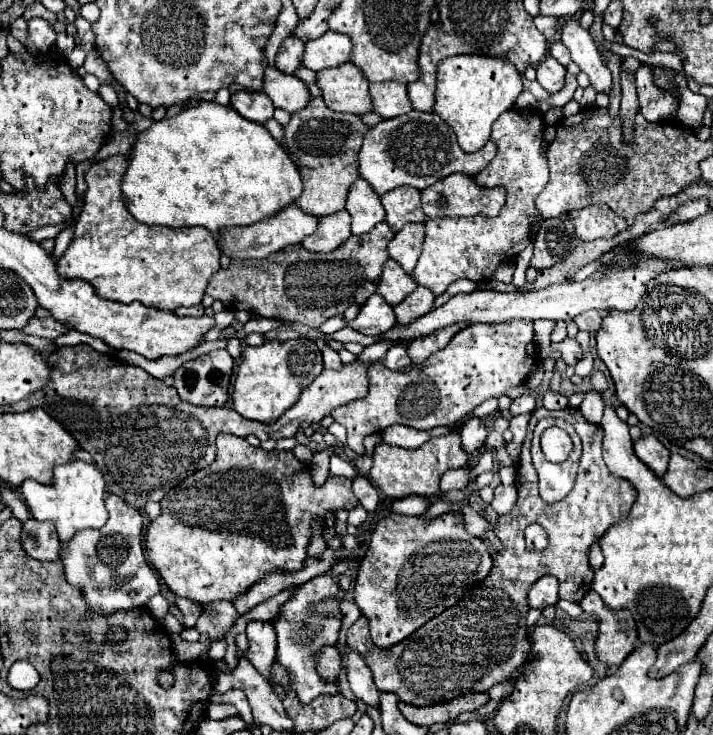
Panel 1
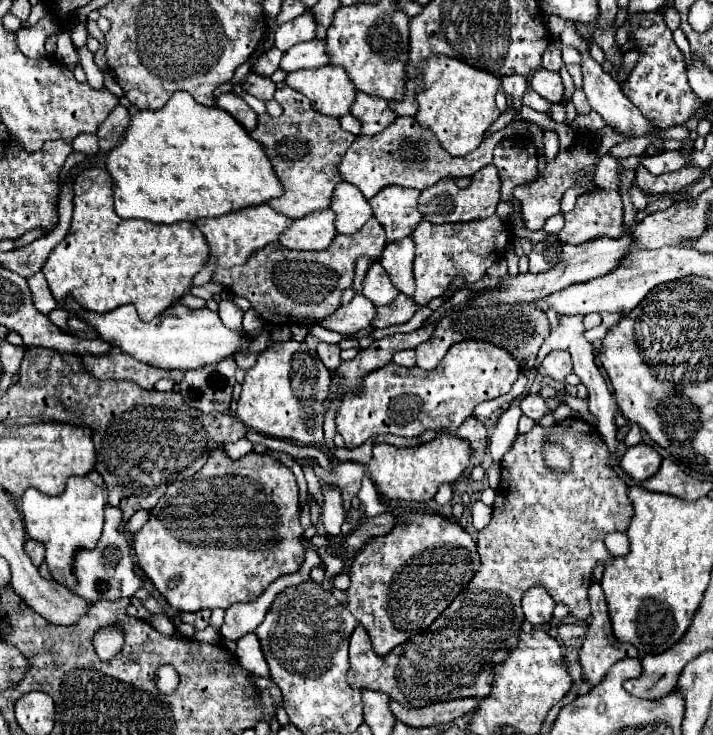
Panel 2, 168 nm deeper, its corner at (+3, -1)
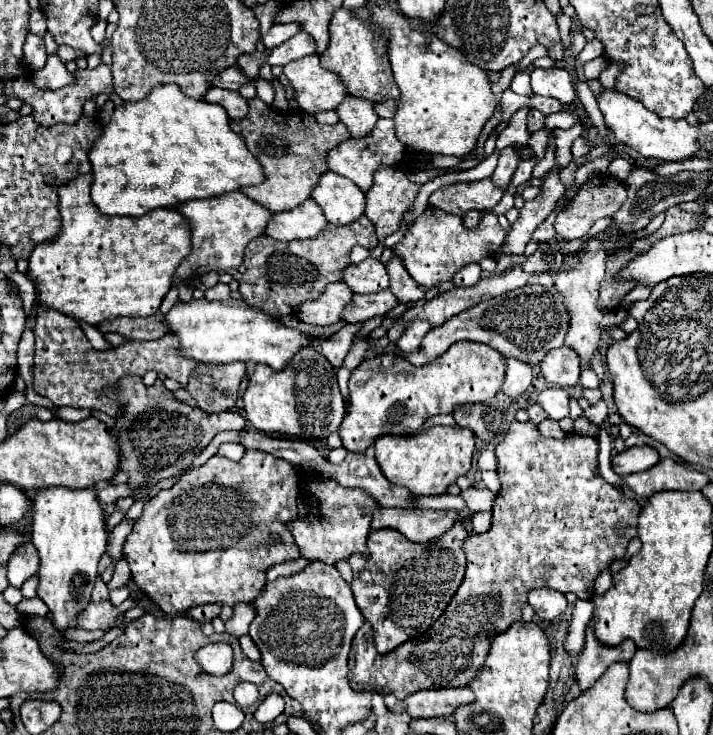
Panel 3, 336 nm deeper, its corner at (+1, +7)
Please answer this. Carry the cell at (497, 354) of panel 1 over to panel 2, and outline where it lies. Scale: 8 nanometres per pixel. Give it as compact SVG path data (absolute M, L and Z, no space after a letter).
M464 340L446 352L436 370L406 368L390 362L370 372L370 376L362 380L362 392L358 392L358 396L342 398L336 428L344 438L344 446L350 450L376 434L416 438L426 430L454 432L472 416L474 406L508 394L518 374L520 366L506 350L488 342Z

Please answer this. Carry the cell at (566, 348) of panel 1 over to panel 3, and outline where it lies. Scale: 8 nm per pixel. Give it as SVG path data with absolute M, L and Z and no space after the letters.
M562 346L562 348L550 350L544 356L540 370L548 382L558 384L560 388L570 388L578 384L580 360L576 358L576 352L572 352L572 348Z

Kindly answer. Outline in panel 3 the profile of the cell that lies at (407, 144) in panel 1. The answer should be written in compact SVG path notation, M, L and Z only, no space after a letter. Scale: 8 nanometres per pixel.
M380 118L378 124L374 126L374 130L364 136L364 138L350 138L342 144L338 144L336 148L332 148L326 156L328 160L328 168L340 176L350 178L354 184L358 184L364 192L370 190L370 186L374 184L374 172L378 168L404 168L408 160L422 156L422 152L416 152L412 146L406 146L402 142L398 142L396 138L396 130L394 130L394 120L390 118Z

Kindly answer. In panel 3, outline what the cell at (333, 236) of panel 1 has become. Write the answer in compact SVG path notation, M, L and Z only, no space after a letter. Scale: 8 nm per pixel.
M308 200L300 204L300 208L288 210L288 212L278 212L272 216L268 222L266 234L276 240L306 240L306 238L316 238L324 228L328 226L328 220L322 212L322 208L314 202Z

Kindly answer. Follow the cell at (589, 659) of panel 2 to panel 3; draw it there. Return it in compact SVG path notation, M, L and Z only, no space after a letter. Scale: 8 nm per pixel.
M590 622L586 630L586 644L576 660L576 680L580 690L588 690L590 686L594 686L594 682L606 672L612 662L630 662L634 652L636 644L632 640L624 640L618 646L606 646L598 642L598 638L594 636L594 624Z

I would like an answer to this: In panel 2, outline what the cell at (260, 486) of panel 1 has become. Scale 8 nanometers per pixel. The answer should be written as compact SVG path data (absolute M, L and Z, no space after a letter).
M216 450L216 452L210 452L208 462L202 466L202 472L198 472L198 476L192 476L190 480L182 480L178 484L170 484L170 488L166 490L162 500L158 500L158 504L154 506L148 522L132 536L132 544L134 544L134 554L136 554L138 566L150 578L150 582L156 586L156 590L166 598L166 602L176 612L198 612L198 610L204 610L204 608L208 608L208 610L214 610L214 608L226 610L236 602L252 602L278 576L296 572L304 562L304 548L300 544L302 532L304 530L300 526L300 514L298 514L298 486L296 486L296 478L294 478L290 468L286 468L284 464L272 460L268 454L250 452L244 458L240 458L238 462L232 462L222 450Z

